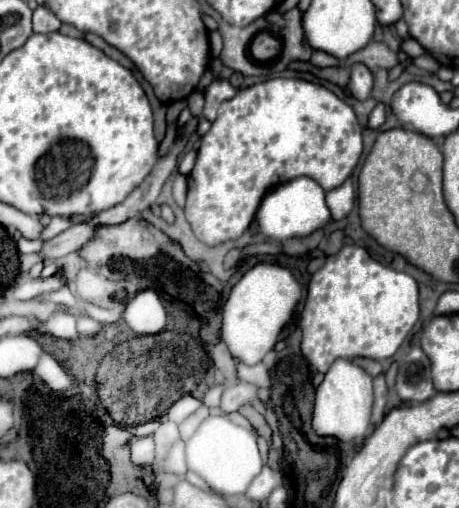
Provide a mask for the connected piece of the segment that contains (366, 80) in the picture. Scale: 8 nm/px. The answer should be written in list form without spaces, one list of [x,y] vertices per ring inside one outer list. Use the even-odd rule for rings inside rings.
[[[360,63],[352,65],[352,77],[350,77],[348,89],[360,101],[370,97],[370,91],[372,91],[372,73],[368,71],[366,65],[360,65]]]

